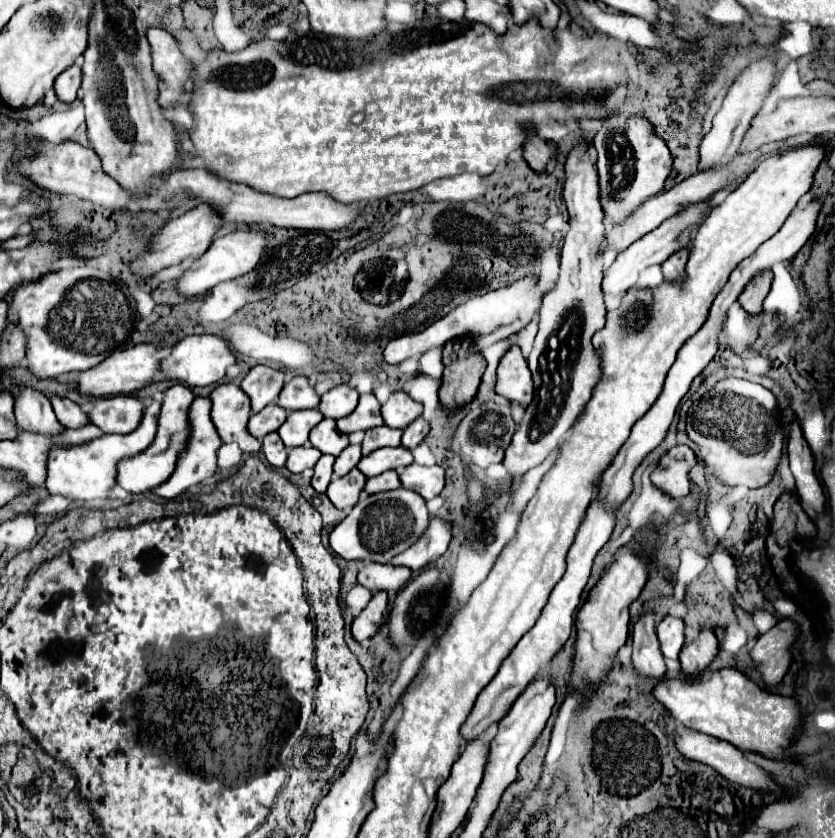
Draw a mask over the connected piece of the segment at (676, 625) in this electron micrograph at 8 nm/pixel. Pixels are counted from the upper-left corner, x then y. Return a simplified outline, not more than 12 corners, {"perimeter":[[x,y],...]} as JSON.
{"perimeter":[[667,615],[657,625],[661,651],[677,659],[683,647],[683,619]]}

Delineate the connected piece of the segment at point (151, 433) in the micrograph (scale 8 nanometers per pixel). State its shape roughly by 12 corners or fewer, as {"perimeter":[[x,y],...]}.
{"perimeter":[[159,399],[127,435],[53,445],[49,493],[77,503],[107,499],[115,461],[155,437]]}

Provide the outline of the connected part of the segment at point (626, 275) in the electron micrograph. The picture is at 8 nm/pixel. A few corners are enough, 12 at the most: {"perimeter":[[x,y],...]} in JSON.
{"perimeter":[[707,203],[661,223],[605,269],[603,295],[621,295],[641,271],[663,263]]}

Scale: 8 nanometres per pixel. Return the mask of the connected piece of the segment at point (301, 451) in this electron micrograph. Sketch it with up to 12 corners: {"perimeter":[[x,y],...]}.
{"perimeter":[[303,445],[289,451],[287,469],[301,473],[315,467],[321,453]]}

